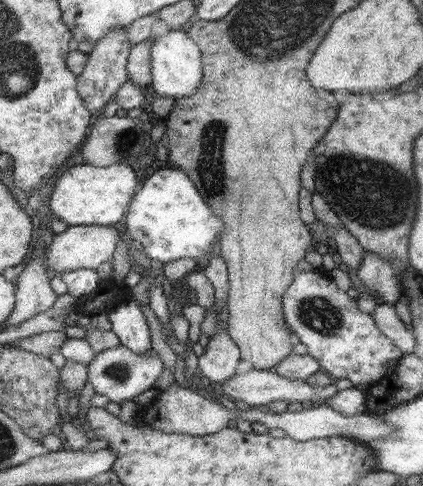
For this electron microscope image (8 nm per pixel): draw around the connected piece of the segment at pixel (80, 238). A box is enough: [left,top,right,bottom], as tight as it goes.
[46,225,121,276]

